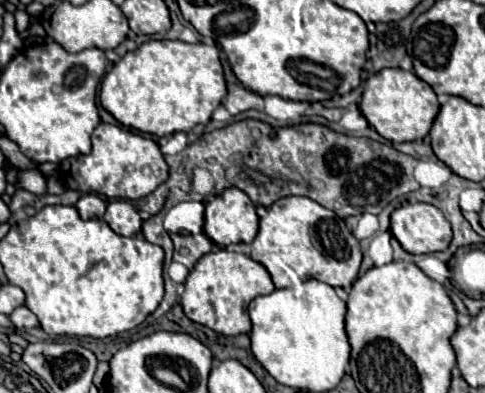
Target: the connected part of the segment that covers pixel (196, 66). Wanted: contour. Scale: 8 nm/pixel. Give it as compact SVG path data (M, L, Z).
M149 40L113 64L101 82L99 102L127 128L153 136L169 136L173 132L189 132L195 124L207 124L225 94L217 46Z

